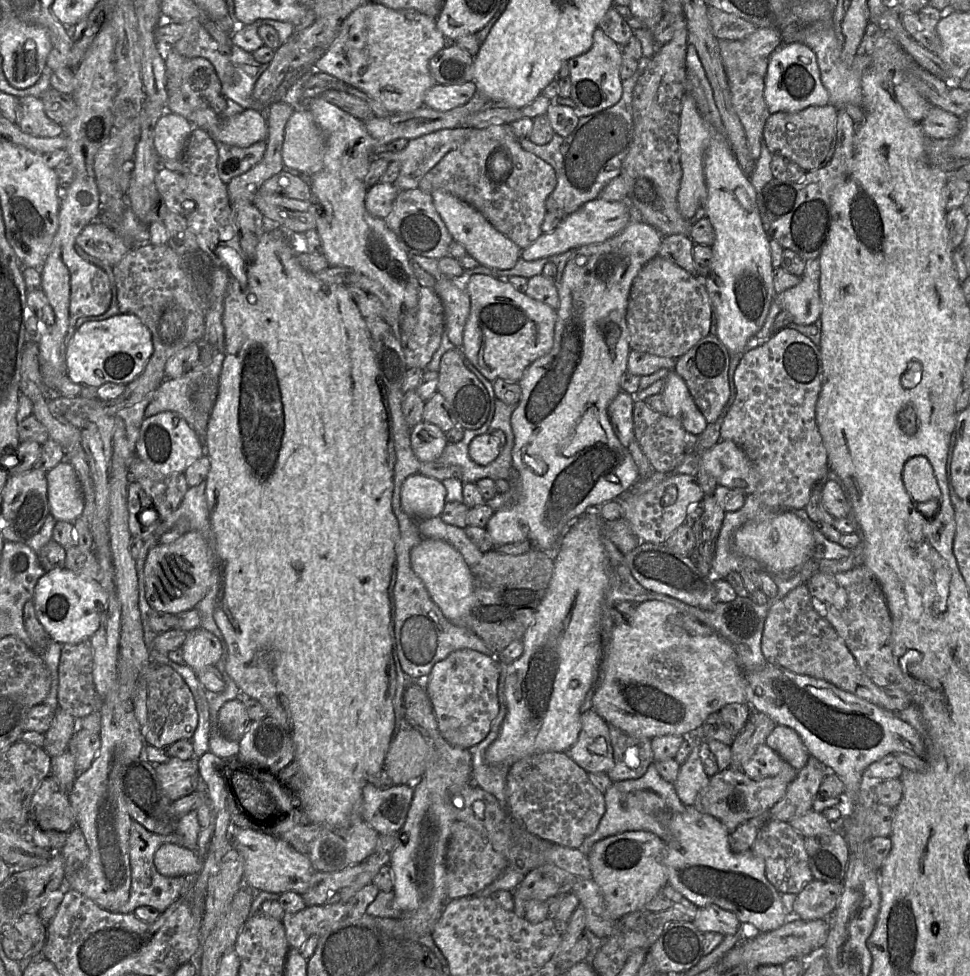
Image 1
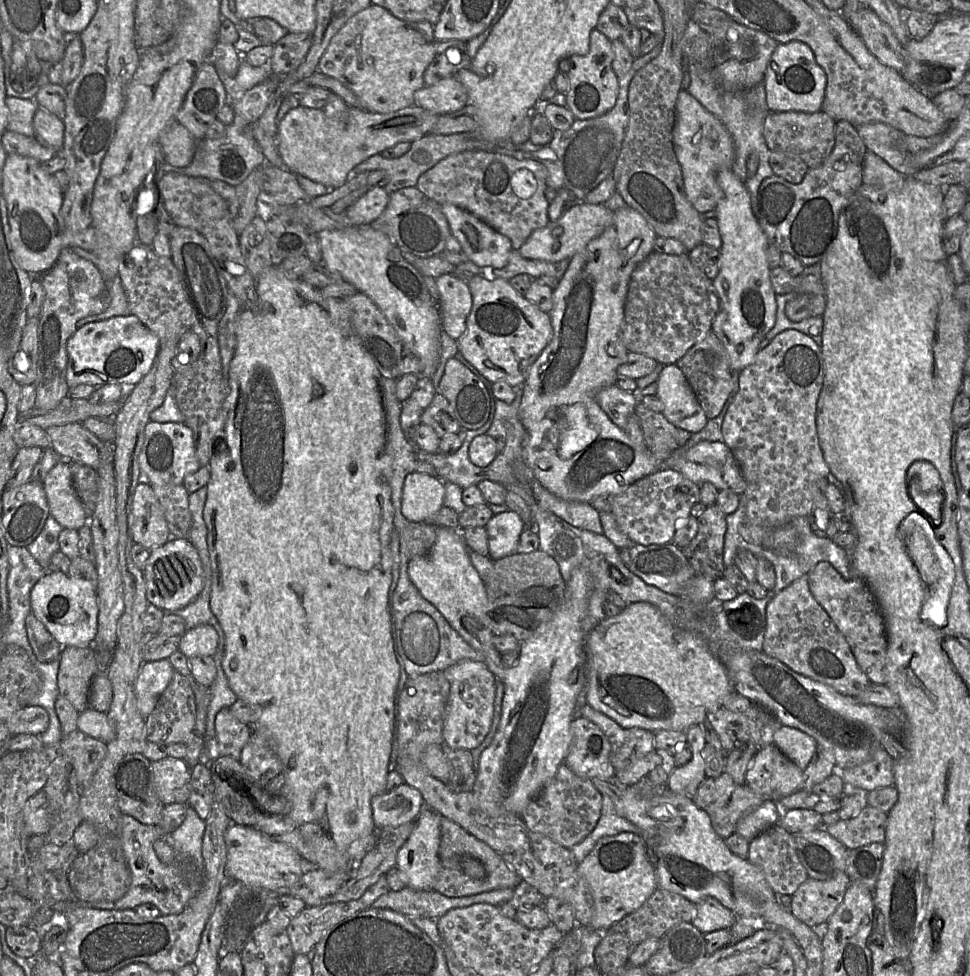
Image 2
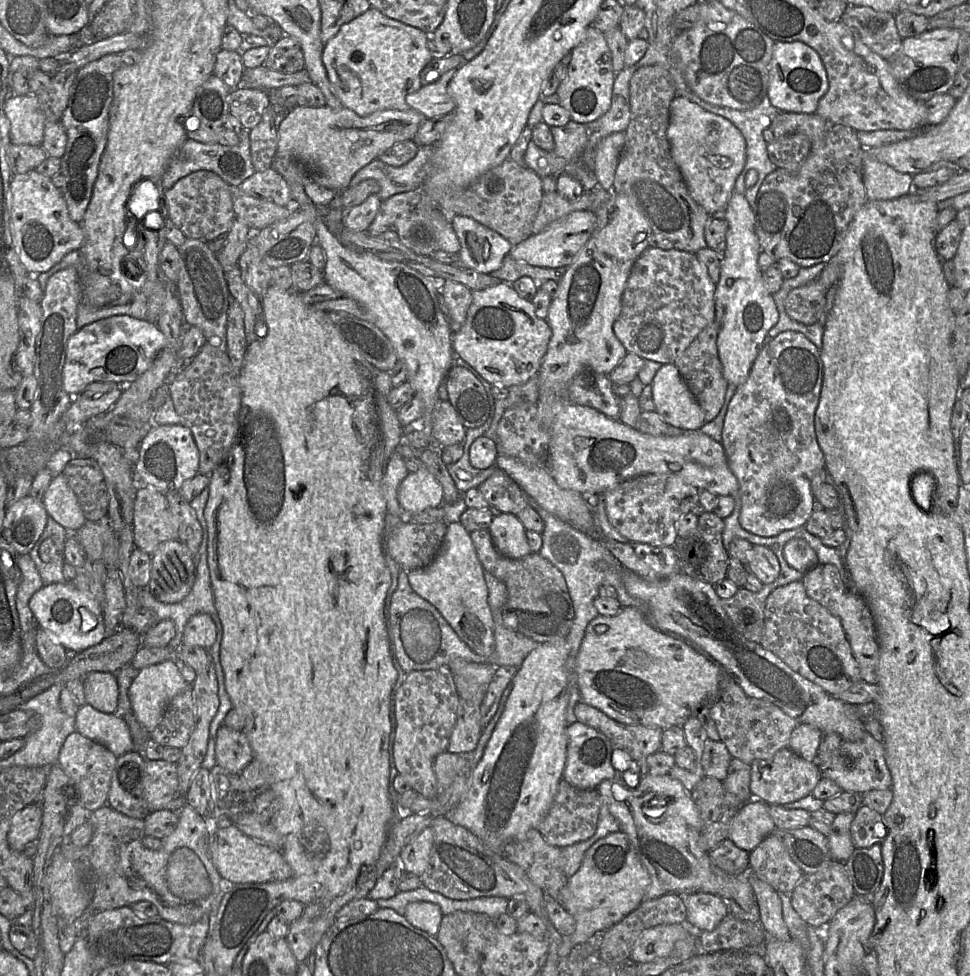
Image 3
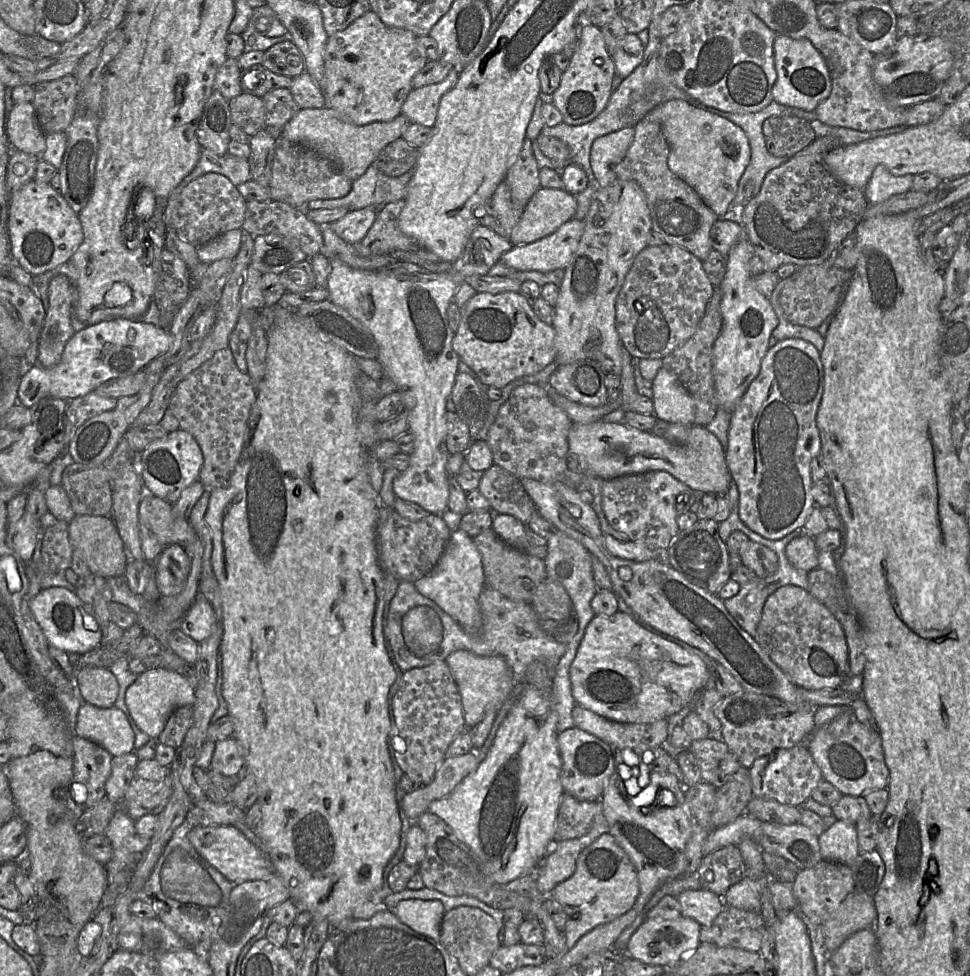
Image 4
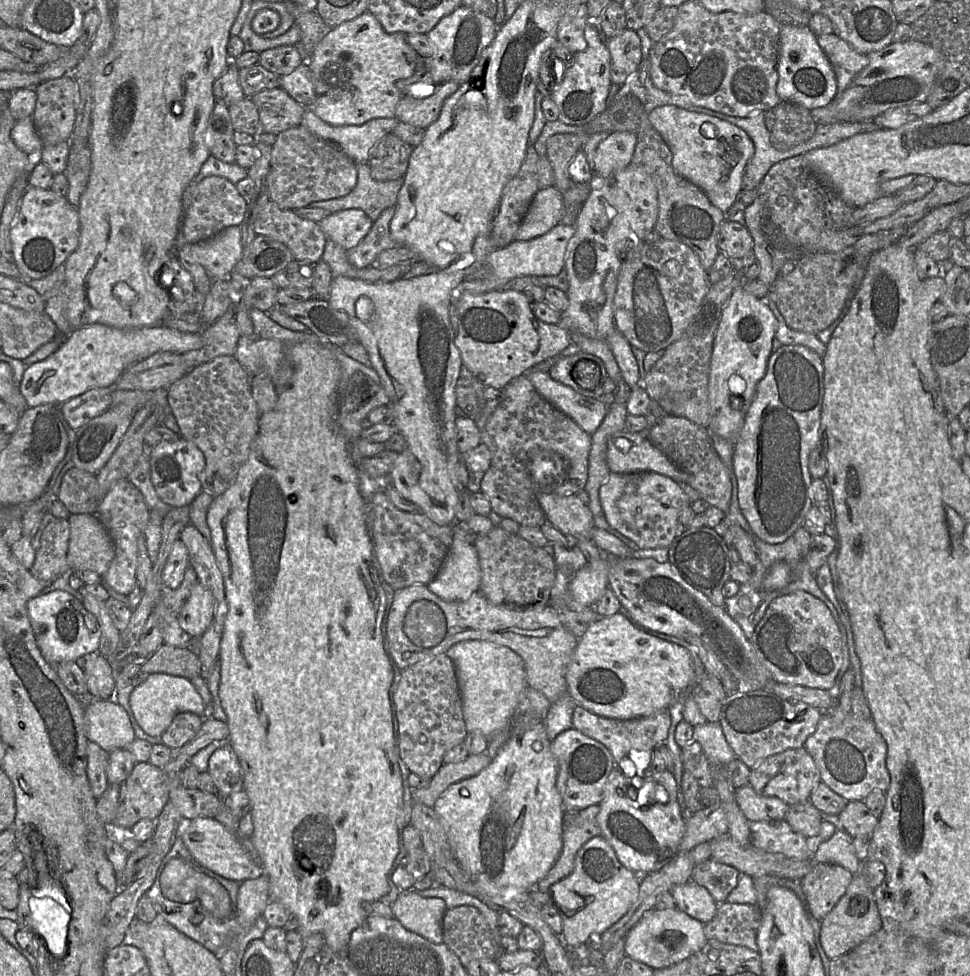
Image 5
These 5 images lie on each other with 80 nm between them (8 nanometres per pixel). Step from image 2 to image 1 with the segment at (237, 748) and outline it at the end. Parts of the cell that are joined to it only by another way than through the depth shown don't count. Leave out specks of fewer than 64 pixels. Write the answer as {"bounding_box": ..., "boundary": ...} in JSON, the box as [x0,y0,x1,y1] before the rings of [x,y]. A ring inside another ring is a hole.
{"bounding_box":[218,698,250,742],"boundary":[[[242,698],[225,702],[219,710],[218,728],[229,740],[239,742],[250,724]]]}

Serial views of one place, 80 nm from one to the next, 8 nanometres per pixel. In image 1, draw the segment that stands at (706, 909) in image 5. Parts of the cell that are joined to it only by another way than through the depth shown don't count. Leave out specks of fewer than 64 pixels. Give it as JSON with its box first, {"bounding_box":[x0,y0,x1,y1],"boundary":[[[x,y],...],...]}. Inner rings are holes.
{"bounding_box":[692,904,742,936],"boundary":[[[715,904],[699,908],[692,922],[702,933],[718,932],[727,936],[742,931],[742,925],[737,916]]]}

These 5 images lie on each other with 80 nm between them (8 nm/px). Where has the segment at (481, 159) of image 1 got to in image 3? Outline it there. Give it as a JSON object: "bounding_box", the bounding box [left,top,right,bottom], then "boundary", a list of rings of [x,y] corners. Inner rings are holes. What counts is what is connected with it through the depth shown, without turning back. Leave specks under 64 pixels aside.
{"bounding_box":[438,159,543,246],"boundary":[[[506,159],[470,186],[455,187],[451,191],[446,191],[438,206],[449,216],[461,215],[472,218],[516,246],[532,235],[532,225],[543,194],[542,178],[535,171]]]}

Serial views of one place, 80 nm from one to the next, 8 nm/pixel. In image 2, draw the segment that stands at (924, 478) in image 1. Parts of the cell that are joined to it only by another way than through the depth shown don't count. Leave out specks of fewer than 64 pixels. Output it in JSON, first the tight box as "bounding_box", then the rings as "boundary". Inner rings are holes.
{"bounding_box":[907,460,942,515],"boundary":[[[926,460],[914,461],[907,470],[907,489],[912,501],[916,501],[917,496],[934,496],[929,506],[930,511],[935,511],[938,515],[941,506],[942,482],[937,469]]]}

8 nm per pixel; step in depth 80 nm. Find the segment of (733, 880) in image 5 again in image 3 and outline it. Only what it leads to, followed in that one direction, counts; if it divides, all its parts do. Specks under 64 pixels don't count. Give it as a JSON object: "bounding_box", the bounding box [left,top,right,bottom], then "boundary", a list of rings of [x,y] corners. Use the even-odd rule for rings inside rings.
{"bounding_box":[708,839,749,875],"boundary":[[[725,839],[708,852],[711,862],[729,875],[749,872],[749,852]]]}

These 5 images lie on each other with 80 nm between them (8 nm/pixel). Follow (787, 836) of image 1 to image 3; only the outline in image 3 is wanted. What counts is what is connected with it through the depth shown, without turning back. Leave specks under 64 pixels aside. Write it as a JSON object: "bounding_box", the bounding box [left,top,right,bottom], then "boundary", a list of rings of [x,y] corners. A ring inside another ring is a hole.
{"bounding_box":[749,832,803,894],"boundary":[[[775,832],[749,852],[749,871],[776,892],[789,894],[803,875],[791,859],[780,836]]]}

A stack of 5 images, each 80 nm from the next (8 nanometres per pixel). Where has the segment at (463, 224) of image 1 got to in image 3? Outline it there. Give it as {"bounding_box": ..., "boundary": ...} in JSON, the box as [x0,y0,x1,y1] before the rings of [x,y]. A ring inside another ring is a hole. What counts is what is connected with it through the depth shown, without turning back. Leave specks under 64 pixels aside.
{"bounding_box":[451,215,513,275],"boundary":[[[461,215],[451,216],[451,223],[460,242],[458,264],[461,264],[464,268],[488,275],[501,268],[503,259],[513,248],[513,245],[508,240],[469,217]]]}

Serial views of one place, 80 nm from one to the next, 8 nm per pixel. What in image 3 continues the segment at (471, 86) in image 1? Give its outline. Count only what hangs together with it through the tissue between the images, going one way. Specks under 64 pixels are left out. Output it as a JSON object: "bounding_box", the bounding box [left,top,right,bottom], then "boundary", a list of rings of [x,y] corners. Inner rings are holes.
{"bounding_box":[406,69,457,119],"boundary":[[[457,69],[446,72],[437,82],[421,86],[416,92],[406,96],[408,106],[419,112],[425,119],[433,119],[451,114],[456,103],[448,91],[448,86]]]}

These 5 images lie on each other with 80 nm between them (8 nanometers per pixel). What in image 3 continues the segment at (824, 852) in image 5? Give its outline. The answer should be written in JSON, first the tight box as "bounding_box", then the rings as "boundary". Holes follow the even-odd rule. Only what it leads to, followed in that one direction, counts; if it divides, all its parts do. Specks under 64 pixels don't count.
{"bounding_box":[827,812,855,862],"boundary":[[[851,812],[839,813],[831,824],[831,832],[827,839],[830,855],[835,861],[846,862],[855,850],[850,832],[854,816]]]}

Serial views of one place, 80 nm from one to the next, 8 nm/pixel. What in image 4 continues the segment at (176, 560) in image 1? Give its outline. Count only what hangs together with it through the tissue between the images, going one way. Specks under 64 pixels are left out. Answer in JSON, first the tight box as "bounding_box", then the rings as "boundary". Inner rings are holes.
{"bounding_box":[154,544,190,596],"boundary":[[[170,544],[165,547],[154,565],[158,590],[163,596],[173,596],[180,593],[190,570],[188,555],[179,544]]]}

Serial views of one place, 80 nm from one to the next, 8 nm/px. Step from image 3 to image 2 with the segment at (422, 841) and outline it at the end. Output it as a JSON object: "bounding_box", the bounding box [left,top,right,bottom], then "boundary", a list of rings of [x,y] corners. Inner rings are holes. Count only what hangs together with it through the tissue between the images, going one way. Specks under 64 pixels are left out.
{"bounding_box":[396,807,442,889],"boundary":[[[425,807],[414,821],[414,828],[399,849],[396,868],[407,877],[407,887],[432,889],[439,872],[442,816]]]}

